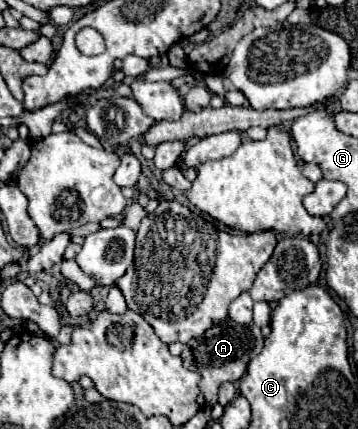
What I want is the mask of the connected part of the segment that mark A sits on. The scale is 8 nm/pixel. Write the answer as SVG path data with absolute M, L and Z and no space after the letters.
M225 320L223 324L215 324L213 328L209 328L201 338L195 338L189 344L185 344L181 358L189 370L197 370L203 376L199 388L205 394L205 402L213 406L217 404L219 386L223 382L237 382L245 374L251 358L255 358L261 350L263 350L263 334L259 326L255 324L241 326L233 320Z

